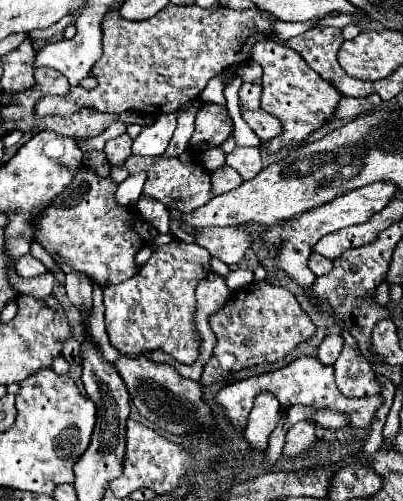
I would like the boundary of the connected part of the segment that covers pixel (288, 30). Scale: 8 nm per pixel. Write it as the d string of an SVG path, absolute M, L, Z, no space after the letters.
M320 17L320 19L306 22L283 22L276 19L273 22L272 27L274 27L276 35L278 35L282 41L286 41L286 39L292 39L292 37L296 37L296 35L308 31L308 29L312 28L321 19L322 18Z

